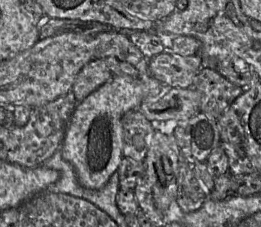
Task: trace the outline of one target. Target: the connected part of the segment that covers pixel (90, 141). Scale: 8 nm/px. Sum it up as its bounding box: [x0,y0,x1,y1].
[61,76,173,190]

